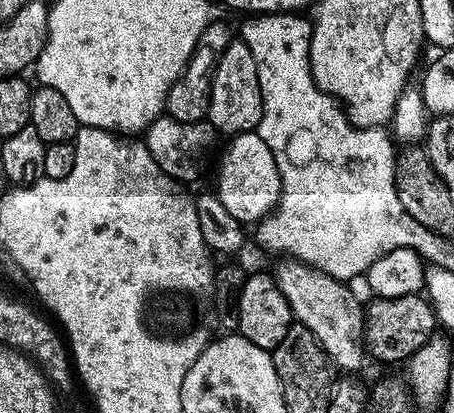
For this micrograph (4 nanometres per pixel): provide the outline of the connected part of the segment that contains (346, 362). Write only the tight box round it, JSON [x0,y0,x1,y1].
[272,261,368,373]

